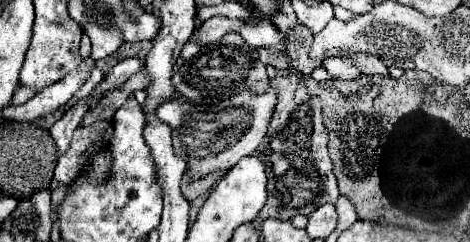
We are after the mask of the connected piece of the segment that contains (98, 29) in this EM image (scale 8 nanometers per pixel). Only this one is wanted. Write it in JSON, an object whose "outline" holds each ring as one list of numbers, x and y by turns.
{"outline":[[91,21,83,27,83,31,89,35,89,39,93,43,93,51,91,51,93,59,105,59,105,57,113,55,123,43,123,33,115,25,99,25,99,23]]}

